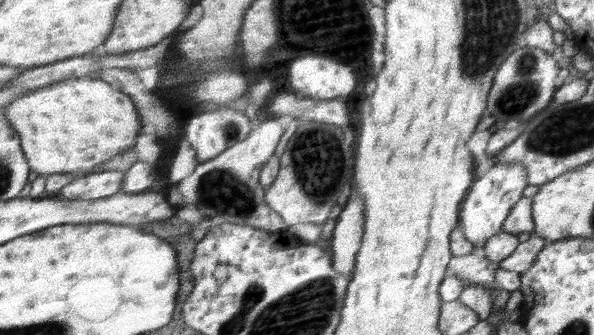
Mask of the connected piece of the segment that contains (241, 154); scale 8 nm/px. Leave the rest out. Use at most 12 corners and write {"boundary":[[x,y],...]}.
{"boundary":[[269,117],[175,184],[183,205],[274,233],[259,175],[293,119]]}

